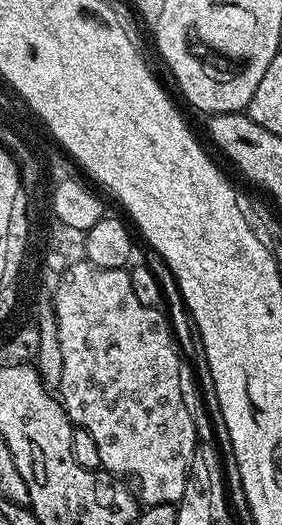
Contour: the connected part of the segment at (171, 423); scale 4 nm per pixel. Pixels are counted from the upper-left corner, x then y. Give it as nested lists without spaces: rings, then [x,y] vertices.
[[[83,260],[74,263],[72,267],[59,275],[60,282],[54,289],[54,299],[57,314],[58,340],[62,348],[62,378],[58,387],[58,397],[64,404],[64,411],[68,413],[68,419],[73,427],[80,427],[94,438],[98,446],[98,454],[101,457],[100,465],[107,473],[117,476],[127,476],[129,479],[136,478],[140,485],[138,498],[145,507],[154,505],[170,505],[179,503],[180,497],[186,492],[186,484],[190,477],[188,469],[192,466],[192,458],[197,457],[198,443],[196,441],[196,429],[194,420],[190,420],[190,412],[193,407],[184,399],[184,378],[180,375],[180,358],[182,362],[182,351],[176,345],[176,336],[172,332],[172,324],[157,307],[147,306],[134,296],[134,288],[130,284],[128,270],[121,268],[98,268],[93,262]]]

